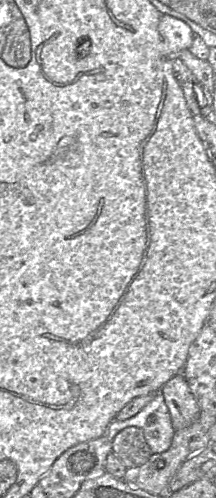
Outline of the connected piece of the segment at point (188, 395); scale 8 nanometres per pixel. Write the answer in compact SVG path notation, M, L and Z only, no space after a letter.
M177 374L160 389L175 431L190 426L200 414L199 405L182 374Z

